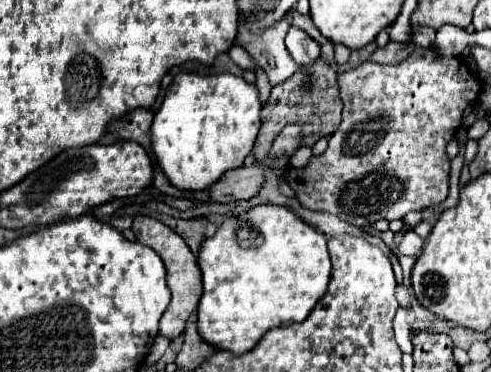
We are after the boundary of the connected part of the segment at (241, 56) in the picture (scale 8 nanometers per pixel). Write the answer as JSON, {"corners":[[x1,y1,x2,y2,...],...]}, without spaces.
{"corners":[[233,44,233,46,231,46,231,50,229,50,229,58,231,58,237,66,241,66,241,68,249,68,249,70,255,68,253,60,249,58,249,54,247,54,239,44]]}

